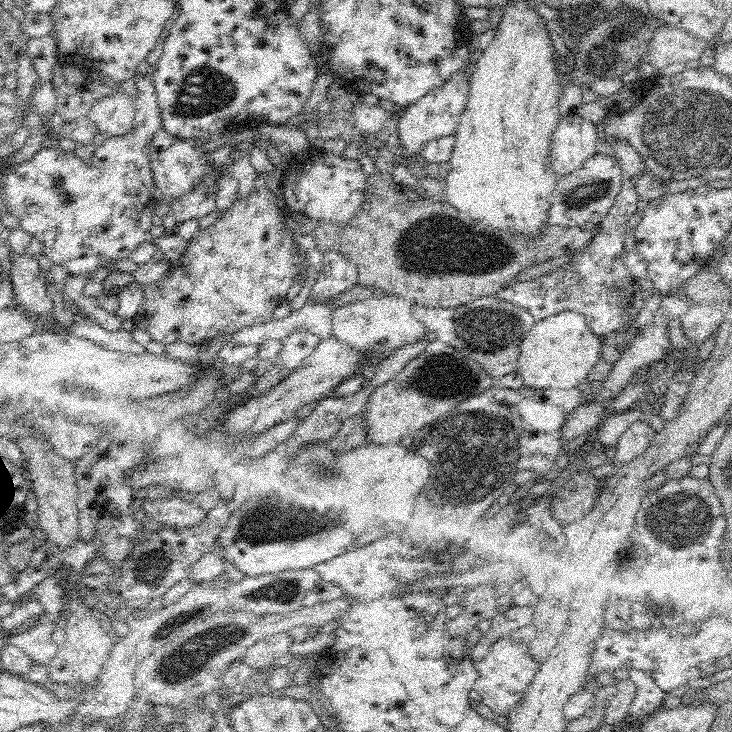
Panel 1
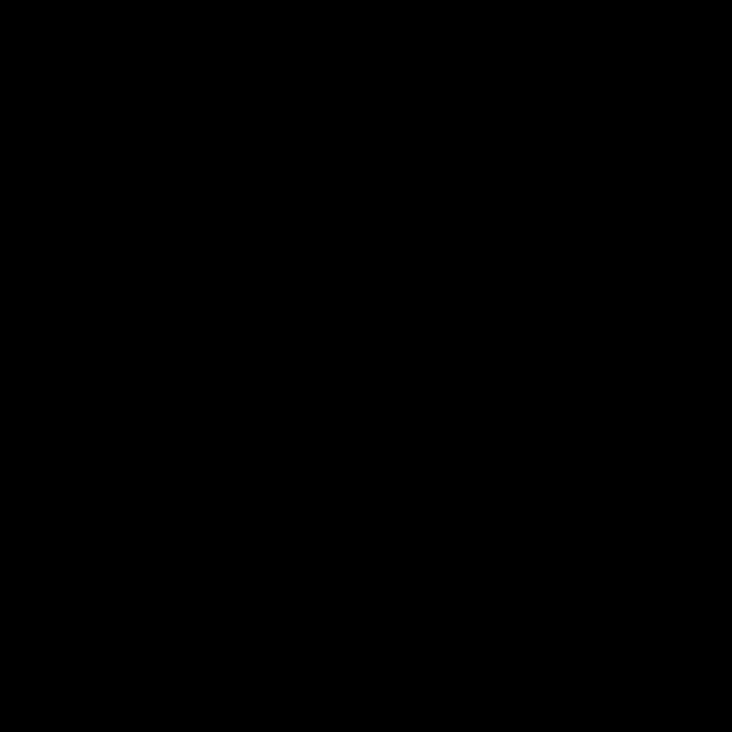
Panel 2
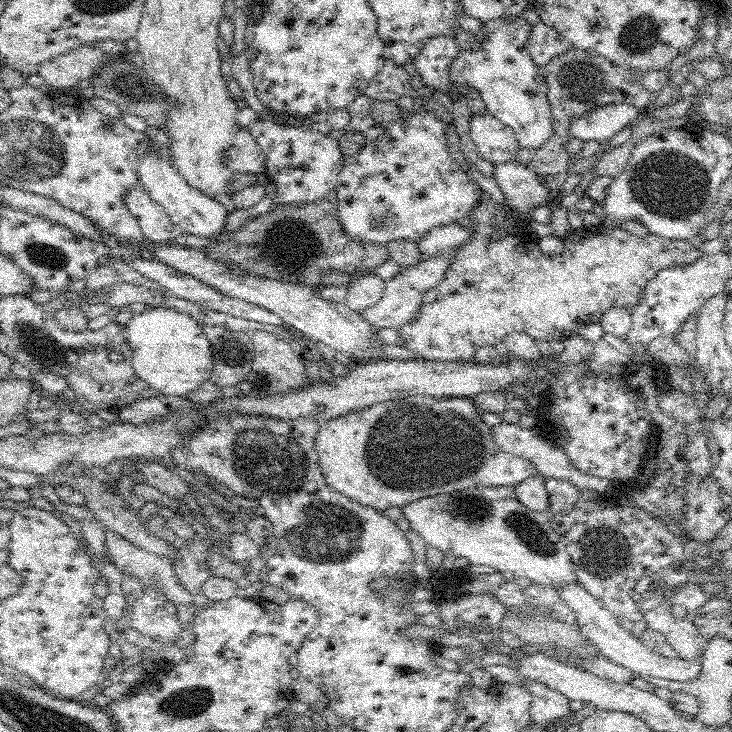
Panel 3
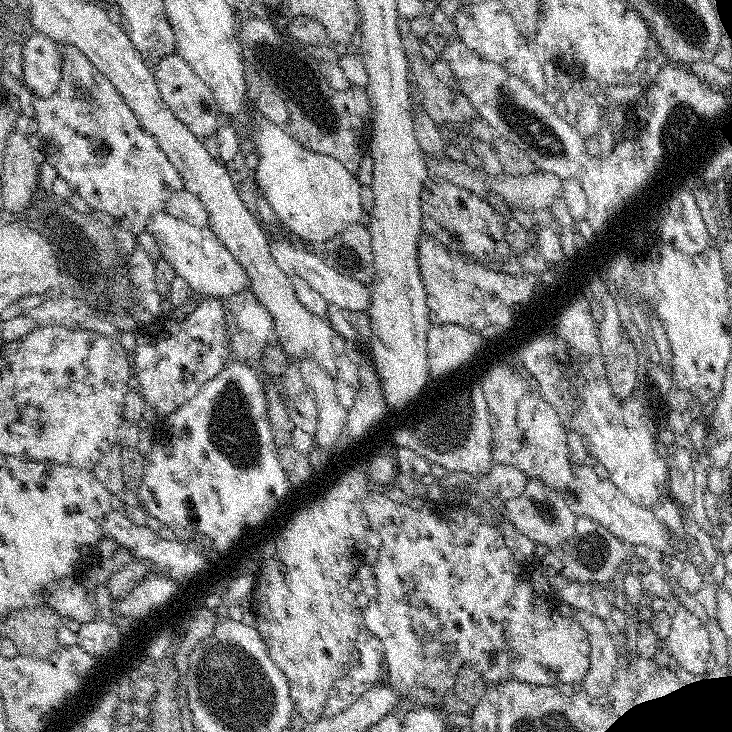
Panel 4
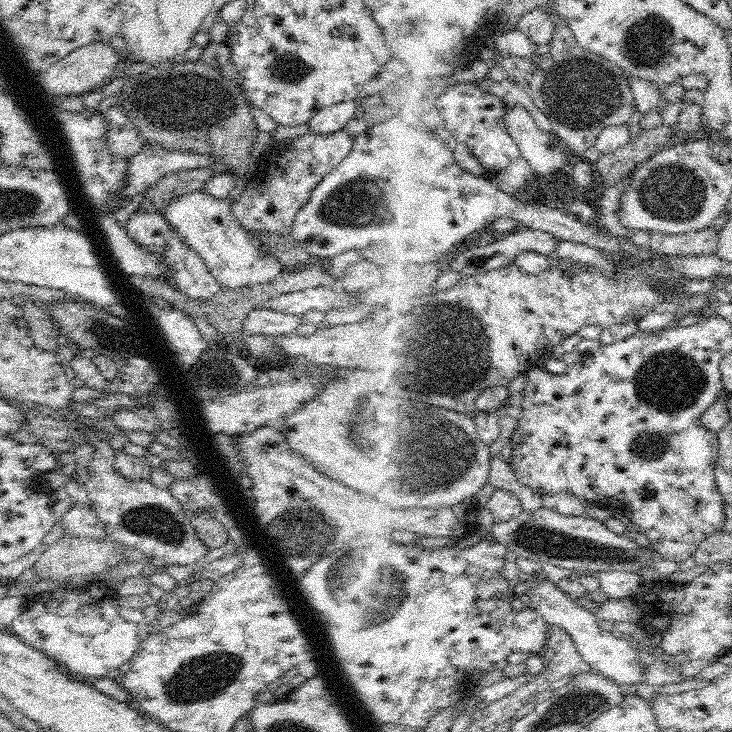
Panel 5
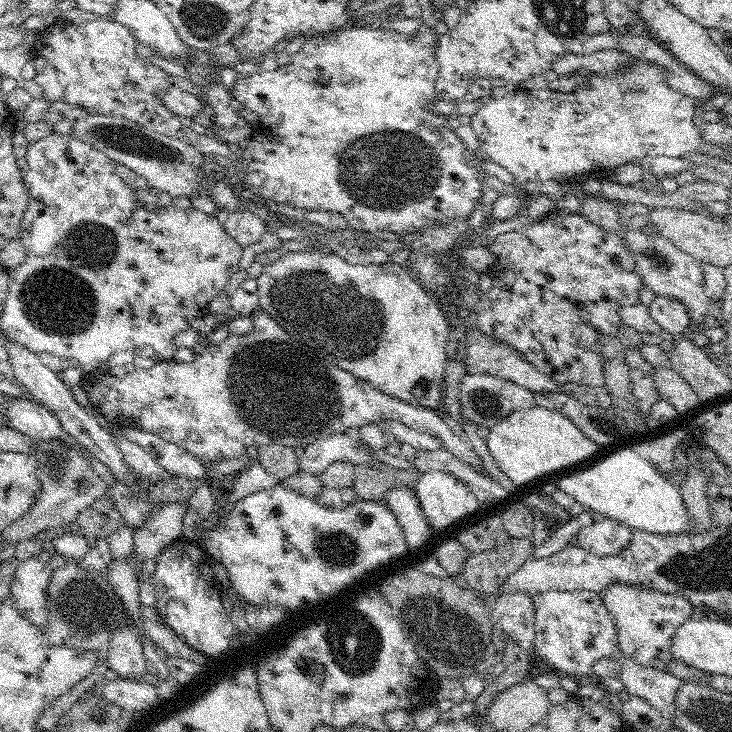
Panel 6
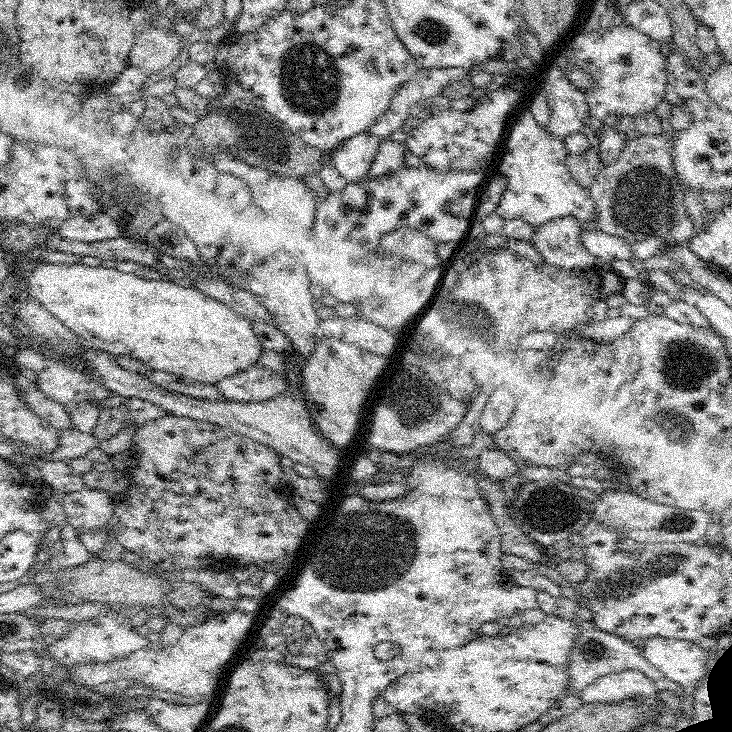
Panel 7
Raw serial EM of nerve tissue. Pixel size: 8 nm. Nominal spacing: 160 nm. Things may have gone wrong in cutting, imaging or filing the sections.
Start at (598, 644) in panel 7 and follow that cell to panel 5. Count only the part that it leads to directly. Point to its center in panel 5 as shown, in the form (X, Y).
(549, 727)

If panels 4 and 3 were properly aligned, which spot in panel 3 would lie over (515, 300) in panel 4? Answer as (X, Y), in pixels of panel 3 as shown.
(297, 506)

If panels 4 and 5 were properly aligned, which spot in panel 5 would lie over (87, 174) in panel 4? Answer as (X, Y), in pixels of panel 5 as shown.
(78, 138)

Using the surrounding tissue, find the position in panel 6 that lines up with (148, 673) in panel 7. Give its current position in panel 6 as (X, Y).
(656, 130)

